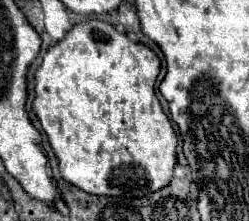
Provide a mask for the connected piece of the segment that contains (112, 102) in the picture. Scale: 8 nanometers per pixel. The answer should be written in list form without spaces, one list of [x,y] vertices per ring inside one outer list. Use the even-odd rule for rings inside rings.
[[[101,19],[73,25],[61,41],[47,49],[43,63],[35,71],[33,111],[59,159],[59,171],[67,183],[93,195],[141,197],[171,181],[177,135],[153,91],[159,69],[161,61],[147,45],[131,41]]]

